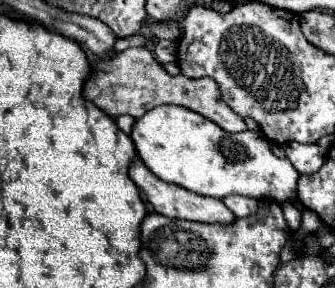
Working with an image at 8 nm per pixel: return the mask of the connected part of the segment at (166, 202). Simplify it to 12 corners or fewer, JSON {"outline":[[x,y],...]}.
{"outline":[[139,157],[129,177],[157,213],[201,223],[233,223],[215,197],[195,197],[159,181]]}

